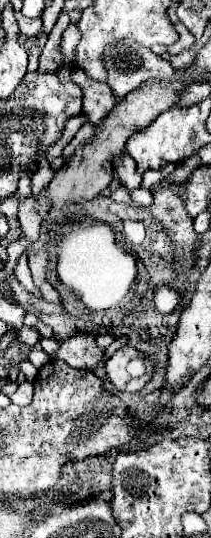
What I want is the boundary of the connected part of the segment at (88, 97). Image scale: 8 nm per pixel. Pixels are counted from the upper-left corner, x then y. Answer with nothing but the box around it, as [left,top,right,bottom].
[73,71,115,125]

